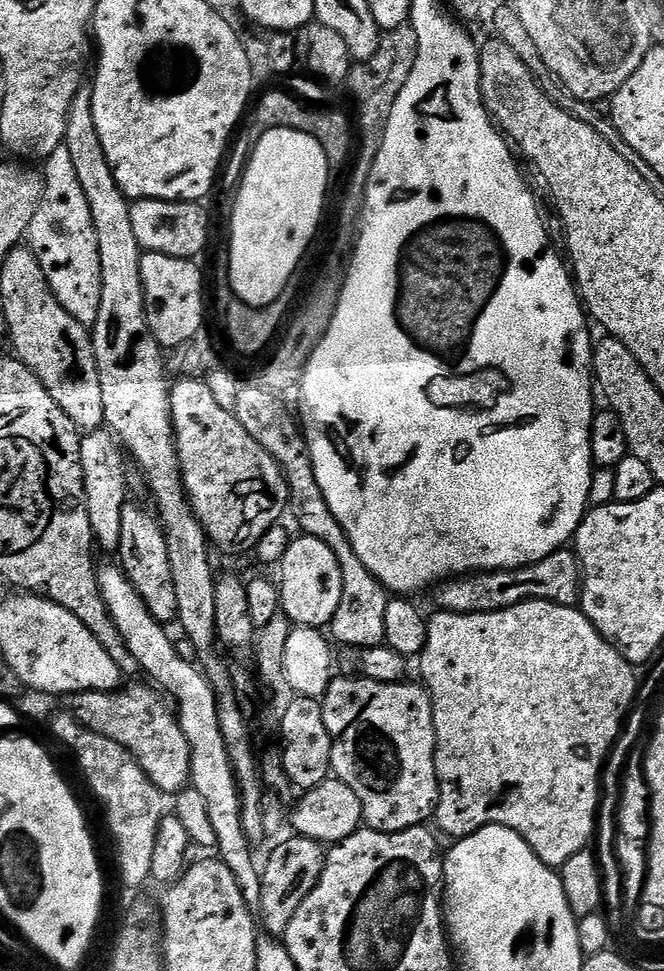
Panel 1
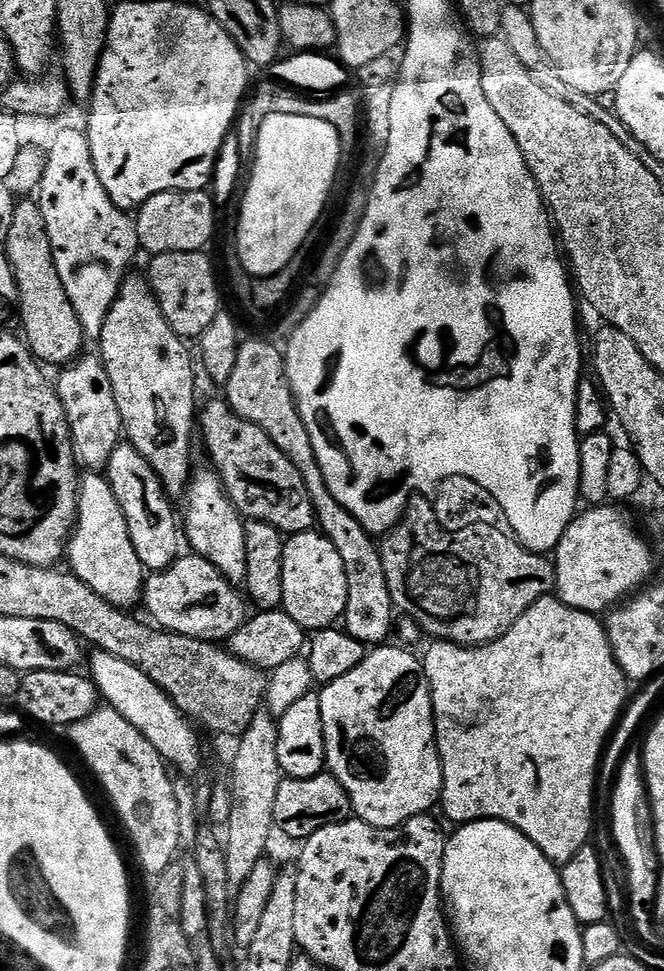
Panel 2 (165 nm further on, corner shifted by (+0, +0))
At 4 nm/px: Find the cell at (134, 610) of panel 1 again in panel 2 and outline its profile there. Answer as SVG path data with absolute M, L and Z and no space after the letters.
M88 474L81 479L80 497L76 507L76 527L72 530L72 536L68 539L66 564L73 576L77 576L94 594L106 598L116 608L132 610L141 603L146 579L146 569L134 554L134 542L130 542L130 530L126 530L126 514L122 514L122 506L118 506L118 498L114 498L112 485L100 474Z

